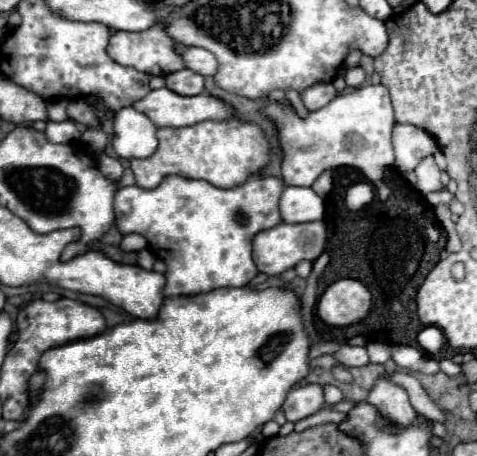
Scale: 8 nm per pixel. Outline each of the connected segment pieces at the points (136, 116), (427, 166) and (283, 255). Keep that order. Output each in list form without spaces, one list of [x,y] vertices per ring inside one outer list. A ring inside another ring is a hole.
[[[123,107],[121,111],[115,113],[113,121],[115,121],[113,149],[119,157],[145,159],[155,153],[157,127],[145,113],[133,107]]]
[[[429,155],[425,157],[417,167],[417,191],[419,193],[433,193],[433,191],[443,191],[443,183],[441,183],[441,171],[435,165],[435,159]]]
[[[313,221],[313,223],[297,223],[297,225],[289,225],[289,223],[279,223],[271,229],[265,229],[261,233],[257,233],[251,241],[253,245],[253,261],[257,265],[257,269],[265,275],[281,275],[283,271],[295,267],[301,259],[317,259],[323,249],[325,249],[325,241],[327,241],[327,227],[323,221]]]

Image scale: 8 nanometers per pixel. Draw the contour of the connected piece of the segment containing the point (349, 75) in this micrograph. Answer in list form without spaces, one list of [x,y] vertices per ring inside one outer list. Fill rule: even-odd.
[[[361,67],[349,69],[349,71],[345,73],[345,81],[347,81],[349,87],[359,87],[359,85],[363,85],[363,81],[365,81],[365,73],[363,73],[363,69],[361,69]]]

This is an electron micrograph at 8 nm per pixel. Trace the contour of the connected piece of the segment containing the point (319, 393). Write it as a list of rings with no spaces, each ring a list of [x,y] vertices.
[[[303,385],[293,387],[283,403],[283,413],[287,421],[299,421],[303,417],[313,415],[325,405],[323,401],[323,387],[321,385]]]

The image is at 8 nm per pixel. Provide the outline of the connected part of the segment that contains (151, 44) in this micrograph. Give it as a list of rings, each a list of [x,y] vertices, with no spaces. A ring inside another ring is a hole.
[[[151,27],[149,31],[143,31],[143,33],[117,31],[117,33],[113,33],[113,37],[109,39],[109,49],[107,49],[107,51],[109,51],[111,59],[115,59],[117,63],[135,67],[135,69],[139,69],[139,71],[150,75],[165,76],[184,68],[181,55],[175,53],[175,43],[173,43],[173,39],[169,39],[169,35],[165,35],[163,27]]]

